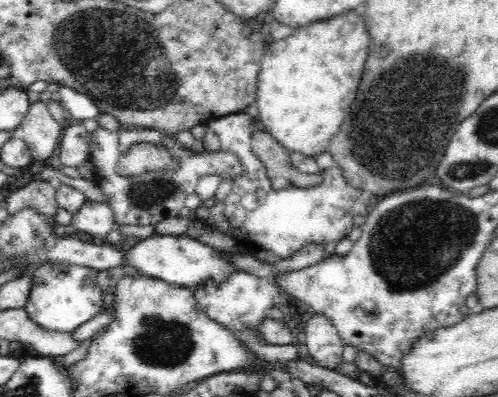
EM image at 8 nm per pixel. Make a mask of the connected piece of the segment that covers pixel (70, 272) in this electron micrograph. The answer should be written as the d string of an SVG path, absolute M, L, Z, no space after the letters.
M71 263L39 265L31 274L30 299L25 308L29 318L47 330L73 333L79 325L96 317L104 308L105 294L97 285L97 276L97 271L83 265Z

